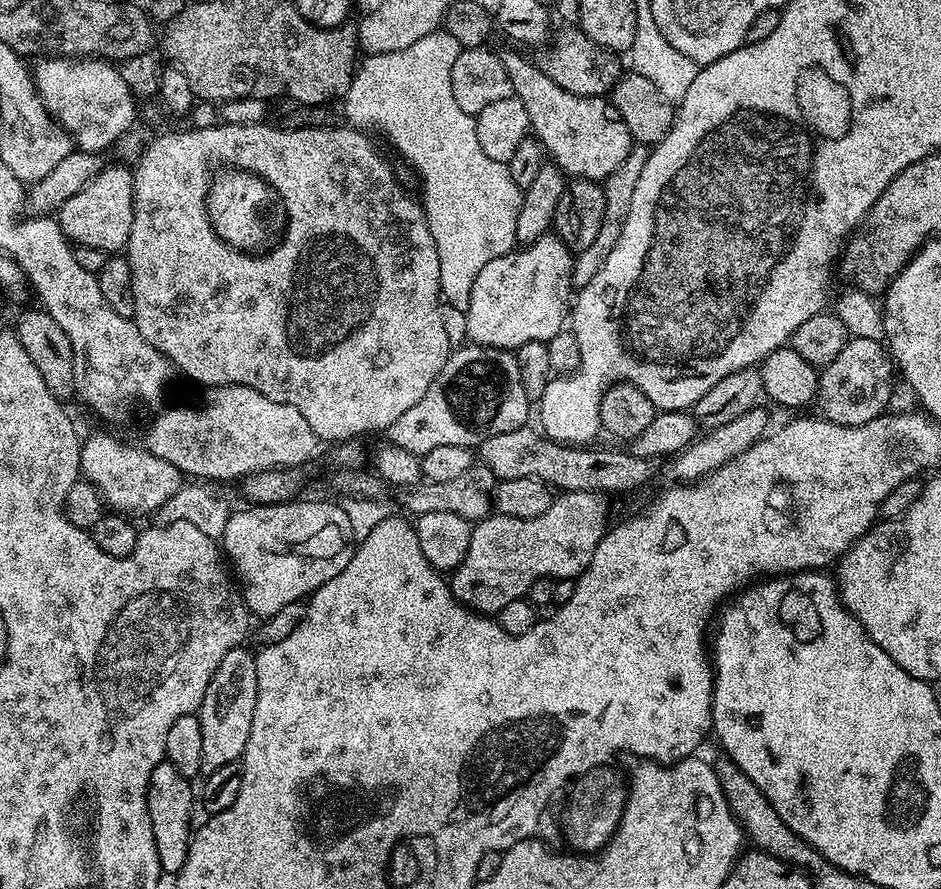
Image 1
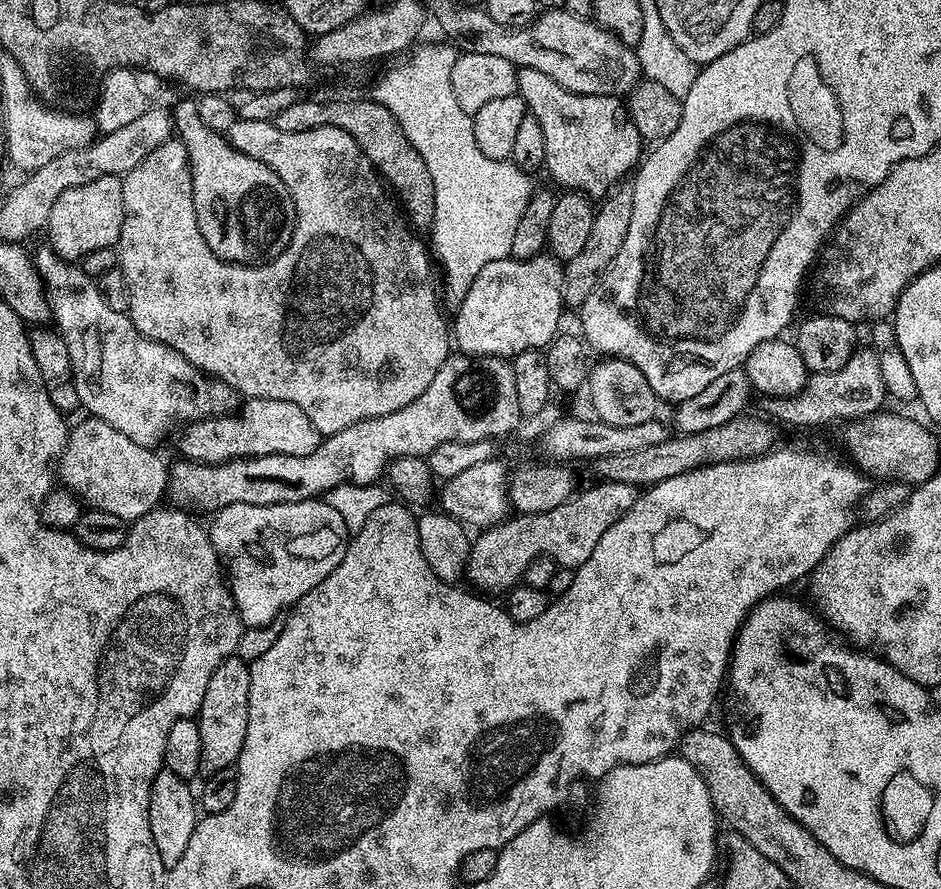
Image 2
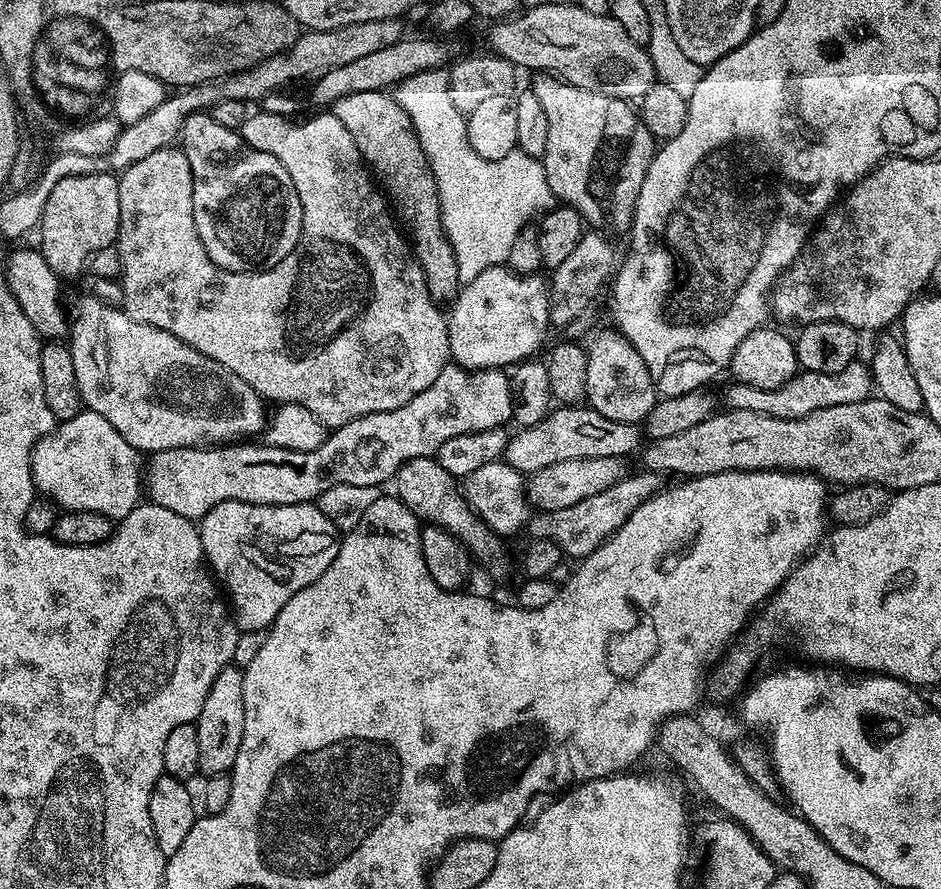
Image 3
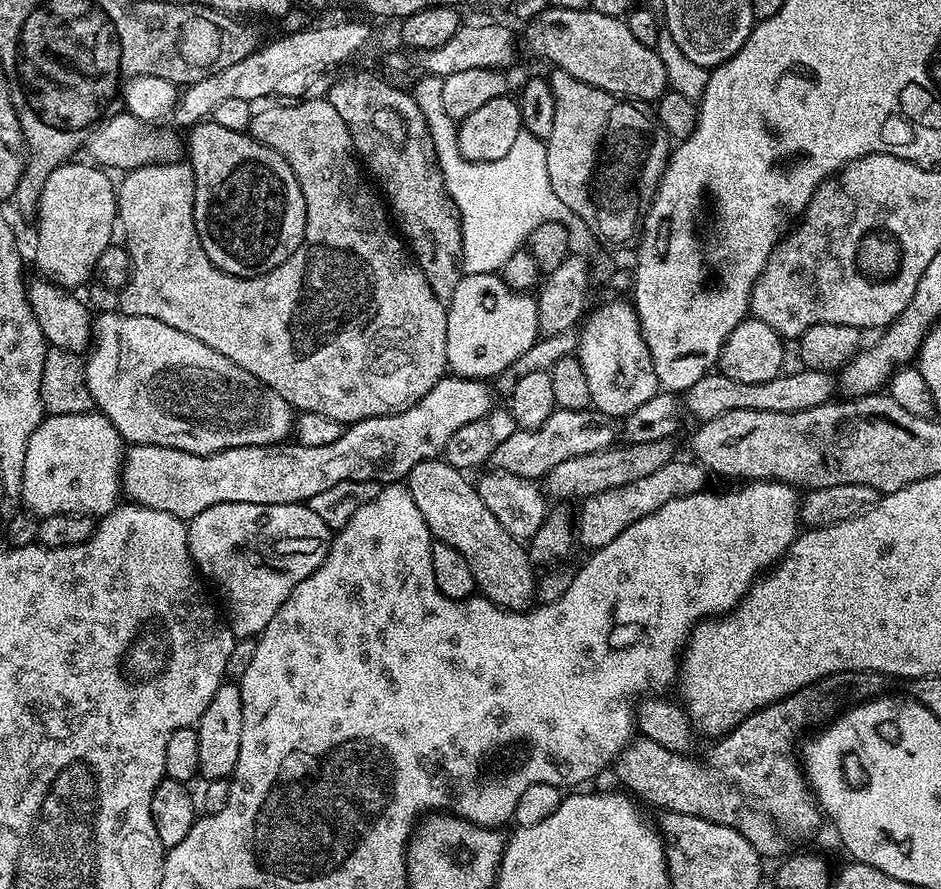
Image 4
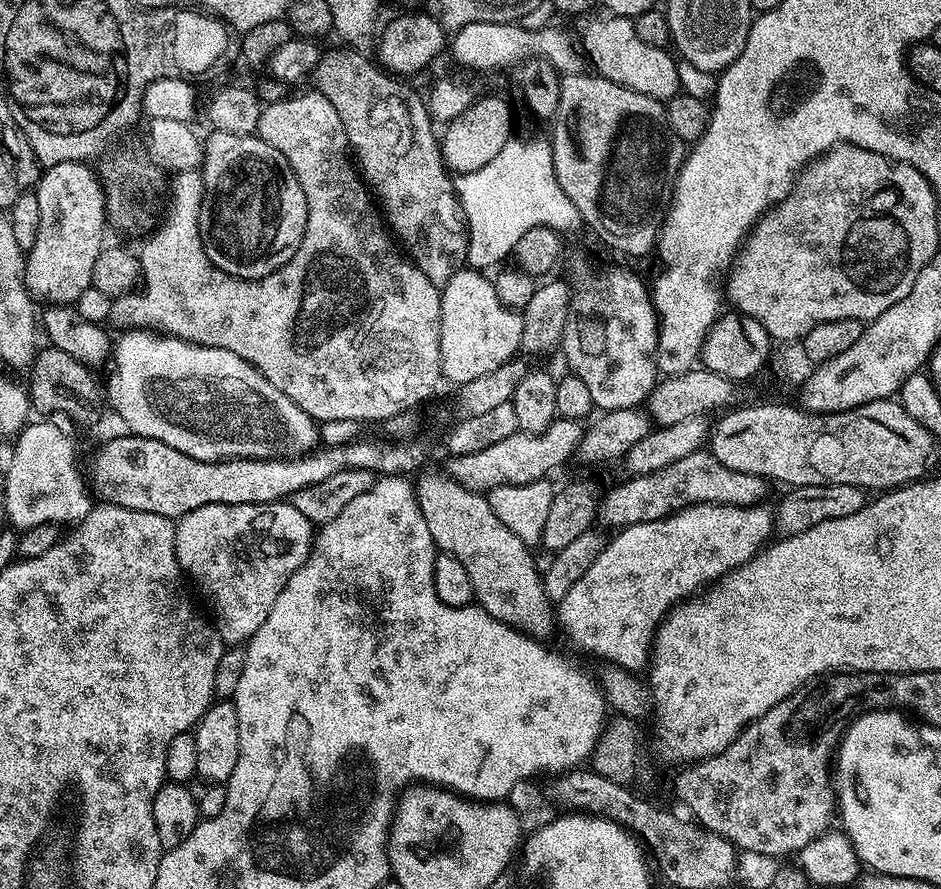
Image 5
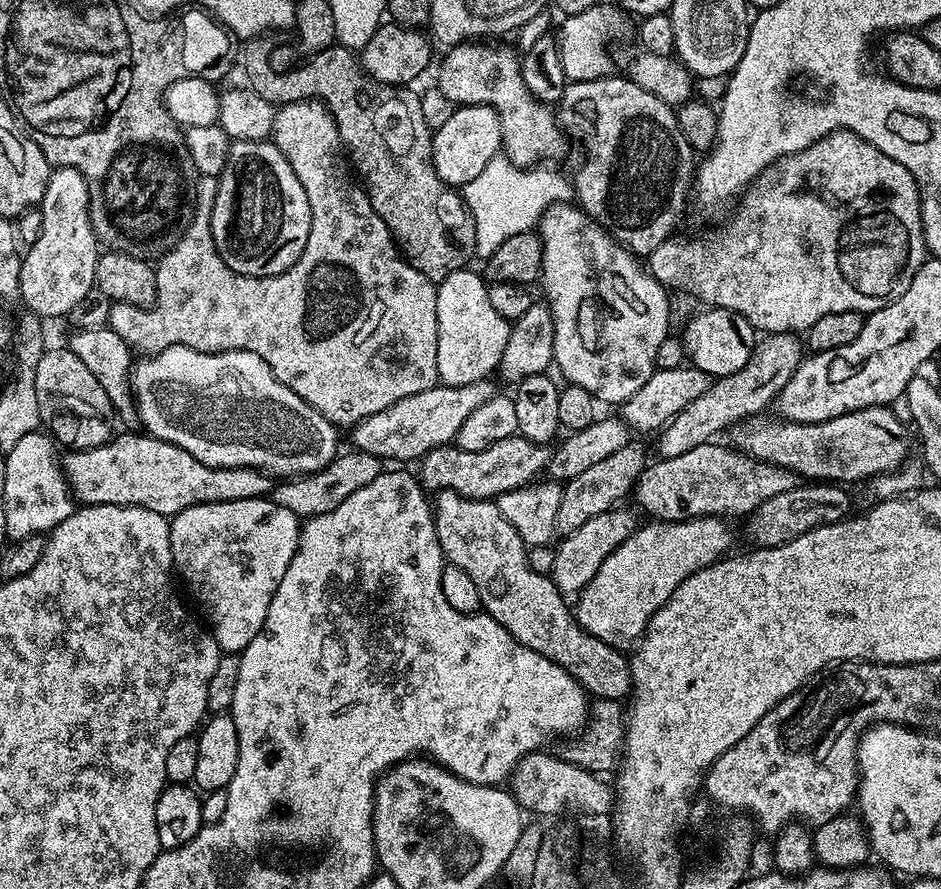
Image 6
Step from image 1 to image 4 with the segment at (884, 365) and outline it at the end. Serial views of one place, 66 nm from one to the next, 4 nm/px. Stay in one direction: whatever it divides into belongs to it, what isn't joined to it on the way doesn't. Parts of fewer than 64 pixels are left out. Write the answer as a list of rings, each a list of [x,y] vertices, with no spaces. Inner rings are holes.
[[[809,368],[799,371],[785,371],[770,382],[734,382],[734,378],[726,378],[723,372],[713,370],[688,388],[687,411],[689,408],[700,422],[718,418],[730,410],[770,410],[774,414],[790,414],[798,410],[810,410],[810,406],[822,406],[837,395],[838,380],[833,373],[815,372]]]

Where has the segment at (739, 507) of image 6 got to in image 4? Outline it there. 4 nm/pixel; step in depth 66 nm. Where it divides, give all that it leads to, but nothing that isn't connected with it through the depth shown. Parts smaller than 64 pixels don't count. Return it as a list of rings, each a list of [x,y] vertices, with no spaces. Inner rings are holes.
[[[673,458],[670,462],[666,462],[666,466],[654,470],[654,474],[638,478],[638,482],[629,482],[628,485],[618,486],[614,490],[602,490],[602,494],[594,494],[583,500],[579,505],[580,512],[578,508],[574,516],[574,531],[579,543],[581,545],[584,543],[588,550],[606,546],[614,542],[614,538],[618,538],[618,534],[622,534],[626,526],[654,514],[654,510],[666,506],[666,502],[705,491],[704,467],[691,459],[688,459],[689,461],[680,459]]]

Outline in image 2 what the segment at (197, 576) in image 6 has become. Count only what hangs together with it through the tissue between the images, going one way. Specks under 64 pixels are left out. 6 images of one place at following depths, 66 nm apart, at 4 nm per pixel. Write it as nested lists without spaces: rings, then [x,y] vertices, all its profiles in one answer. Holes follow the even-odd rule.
[[[320,498],[266,506],[231,504],[213,516],[216,517],[212,520],[212,528],[210,524],[212,545],[226,573],[226,583],[232,589],[232,597],[245,628],[266,626],[266,622],[277,619],[285,610],[295,606],[338,566],[338,562],[342,562],[348,549],[350,533],[346,530],[346,522],[342,522],[334,506]]]

